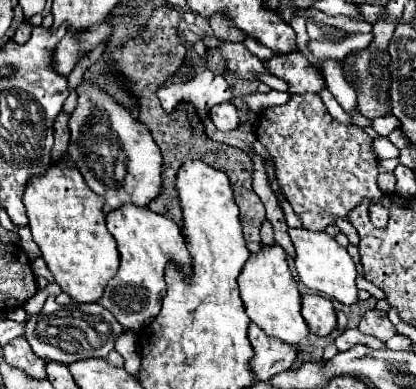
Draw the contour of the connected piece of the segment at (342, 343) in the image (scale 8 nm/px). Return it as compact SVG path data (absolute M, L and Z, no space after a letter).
M347 329L347 331L343 331L343 333L335 339L335 347L337 347L339 353L341 353L341 351L349 351L349 349L351 349L353 345L357 345L357 343L369 345L371 349L387 349L383 341L379 341L379 339L375 339L375 337L367 337L367 335L363 335L359 329Z

